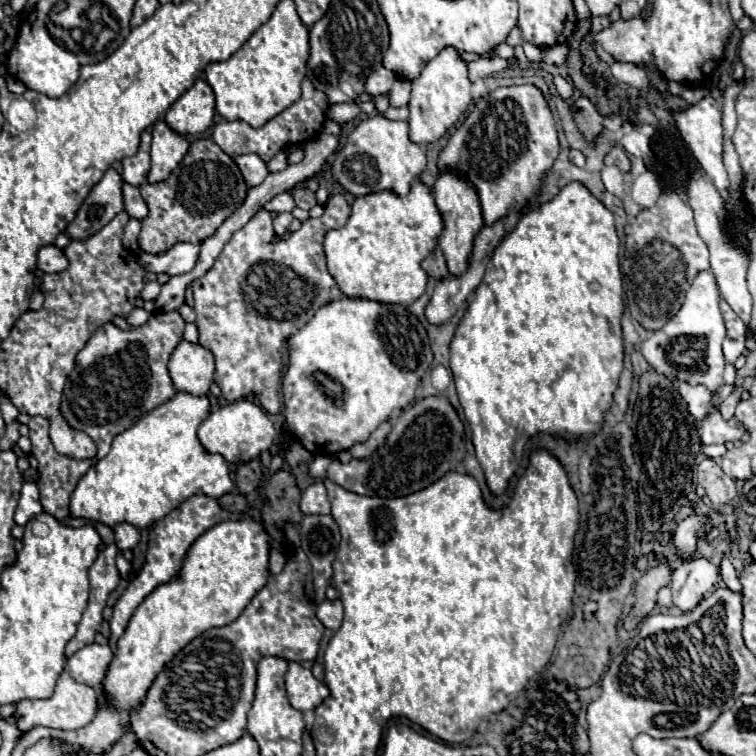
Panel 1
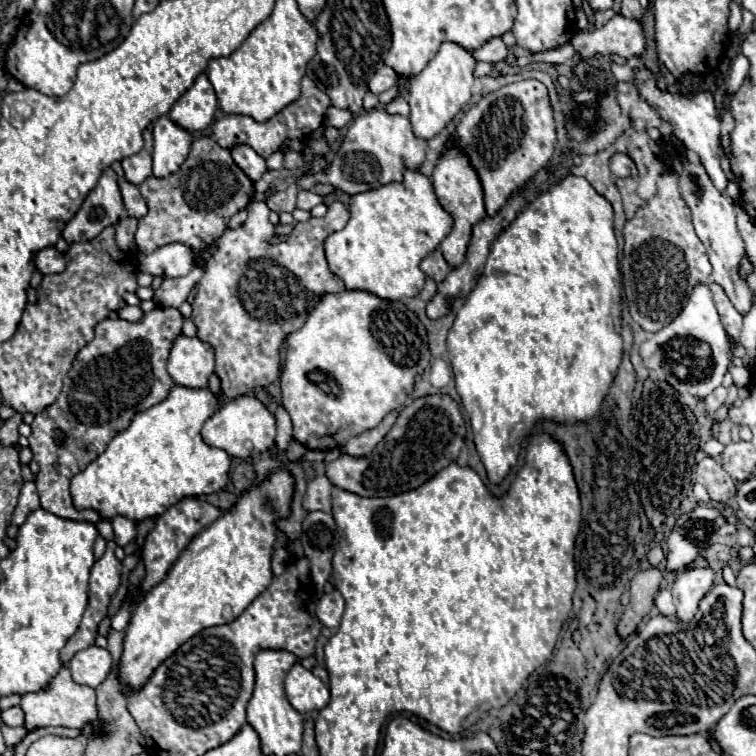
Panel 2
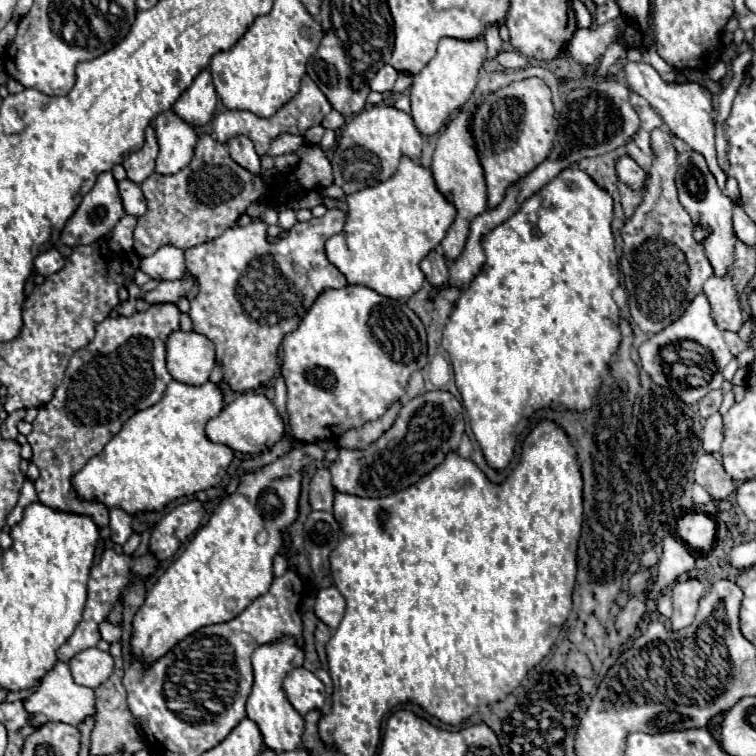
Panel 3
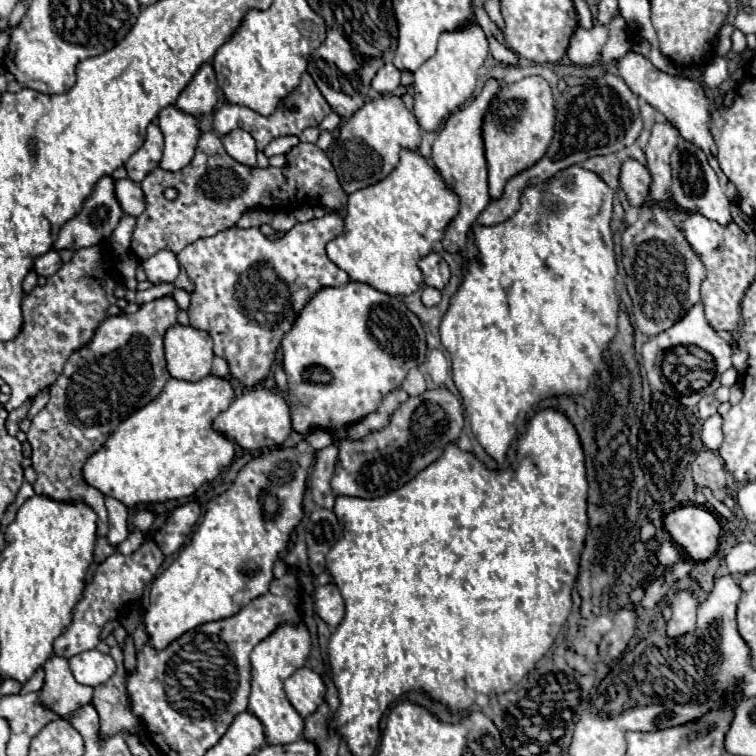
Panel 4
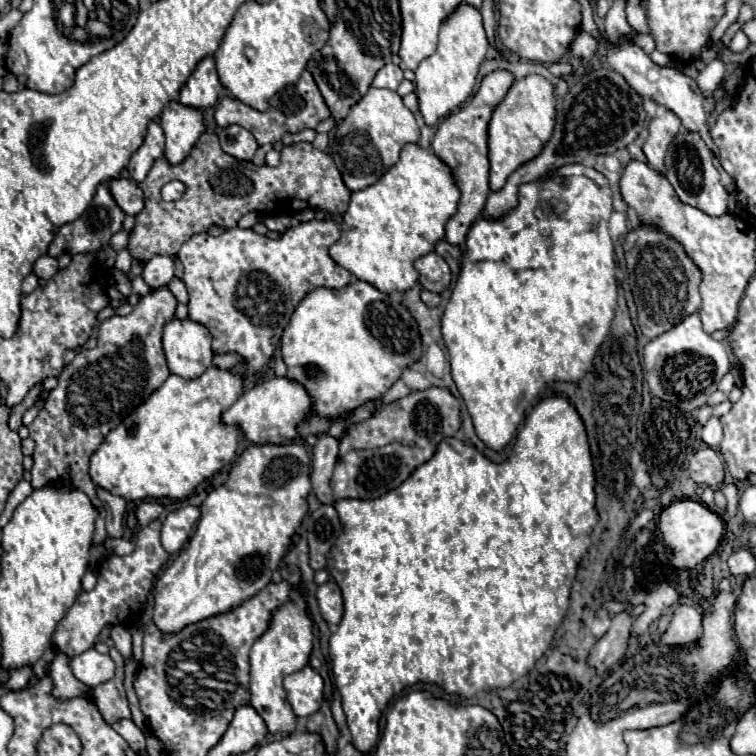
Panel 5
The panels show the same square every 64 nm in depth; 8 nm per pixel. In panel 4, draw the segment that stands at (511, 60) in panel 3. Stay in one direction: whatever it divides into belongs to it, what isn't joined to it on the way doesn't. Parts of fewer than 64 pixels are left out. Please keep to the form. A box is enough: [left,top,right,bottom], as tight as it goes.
[490,40,518,66]

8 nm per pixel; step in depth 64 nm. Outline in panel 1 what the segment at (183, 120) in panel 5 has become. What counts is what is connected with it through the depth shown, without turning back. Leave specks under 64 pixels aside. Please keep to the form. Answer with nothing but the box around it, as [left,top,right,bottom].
[148,120,188,184]

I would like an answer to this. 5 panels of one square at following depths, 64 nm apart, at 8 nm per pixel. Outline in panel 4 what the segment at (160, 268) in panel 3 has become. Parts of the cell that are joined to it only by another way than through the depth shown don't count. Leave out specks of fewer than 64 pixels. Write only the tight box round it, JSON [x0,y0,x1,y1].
[142,250,180,284]

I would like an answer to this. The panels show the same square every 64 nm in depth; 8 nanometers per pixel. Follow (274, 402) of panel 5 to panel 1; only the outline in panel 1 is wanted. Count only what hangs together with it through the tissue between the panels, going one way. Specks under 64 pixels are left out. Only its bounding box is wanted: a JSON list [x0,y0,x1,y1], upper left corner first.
[198,400,278,464]

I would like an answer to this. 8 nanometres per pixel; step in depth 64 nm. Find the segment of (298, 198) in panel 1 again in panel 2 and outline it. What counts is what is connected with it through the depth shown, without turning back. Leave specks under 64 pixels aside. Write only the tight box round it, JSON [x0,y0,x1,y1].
[298,190,322,210]

